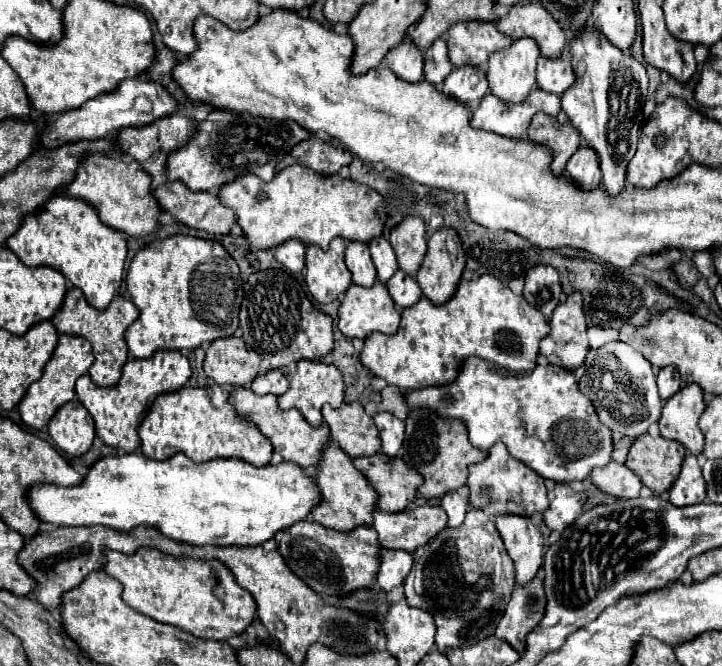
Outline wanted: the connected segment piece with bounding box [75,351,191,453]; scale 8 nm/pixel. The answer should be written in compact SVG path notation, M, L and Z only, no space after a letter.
M159 351L149 359L129 359L123 367L123 375L119 385L115 387L99 387L89 375L77 379L77 399L91 413L95 421L95 433L105 441L105 445L117 449L119 453L133 453L139 449L141 439L137 435L137 427L145 417L145 411L151 407L157 395L179 391L191 377L191 367L187 357L179 351Z

